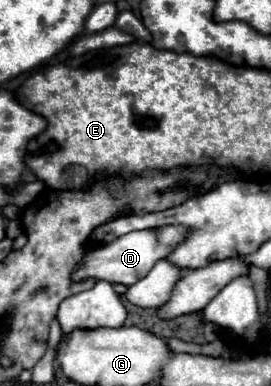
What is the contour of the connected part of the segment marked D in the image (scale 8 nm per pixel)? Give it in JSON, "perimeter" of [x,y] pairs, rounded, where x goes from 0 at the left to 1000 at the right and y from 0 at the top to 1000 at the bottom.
{"perimeter":[[[609,585],[609,591],[579,591],[579,596],[476,601],[476,606],[446,611],[439,622],[417,622],[410,632],[321,648],[306,674],[277,689],[262,725],[299,731],[321,720],[351,720],[351,725],[395,725],[410,736],[483,741],[491,731],[520,725],[565,694],[572,679],[601,674],[683,617],[683,601],[690,596],[675,585]]]}

